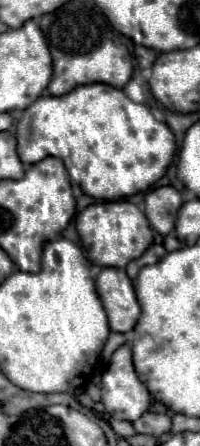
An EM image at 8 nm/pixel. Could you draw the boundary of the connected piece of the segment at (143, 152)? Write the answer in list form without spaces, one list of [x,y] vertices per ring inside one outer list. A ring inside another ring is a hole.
[[[90,83],[80,85],[74,91],[60,95],[60,97],[38,97],[22,115],[22,121],[16,125],[16,139],[18,139],[18,157],[22,163],[36,163],[44,157],[60,157],[64,161],[68,175],[82,187],[82,191],[94,199],[116,201],[140,191],[146,191],[154,185],[168,169],[174,159],[176,143],[174,135],[166,123],[154,119],[146,105],[132,103],[120,89],[104,85],[104,83]]]

